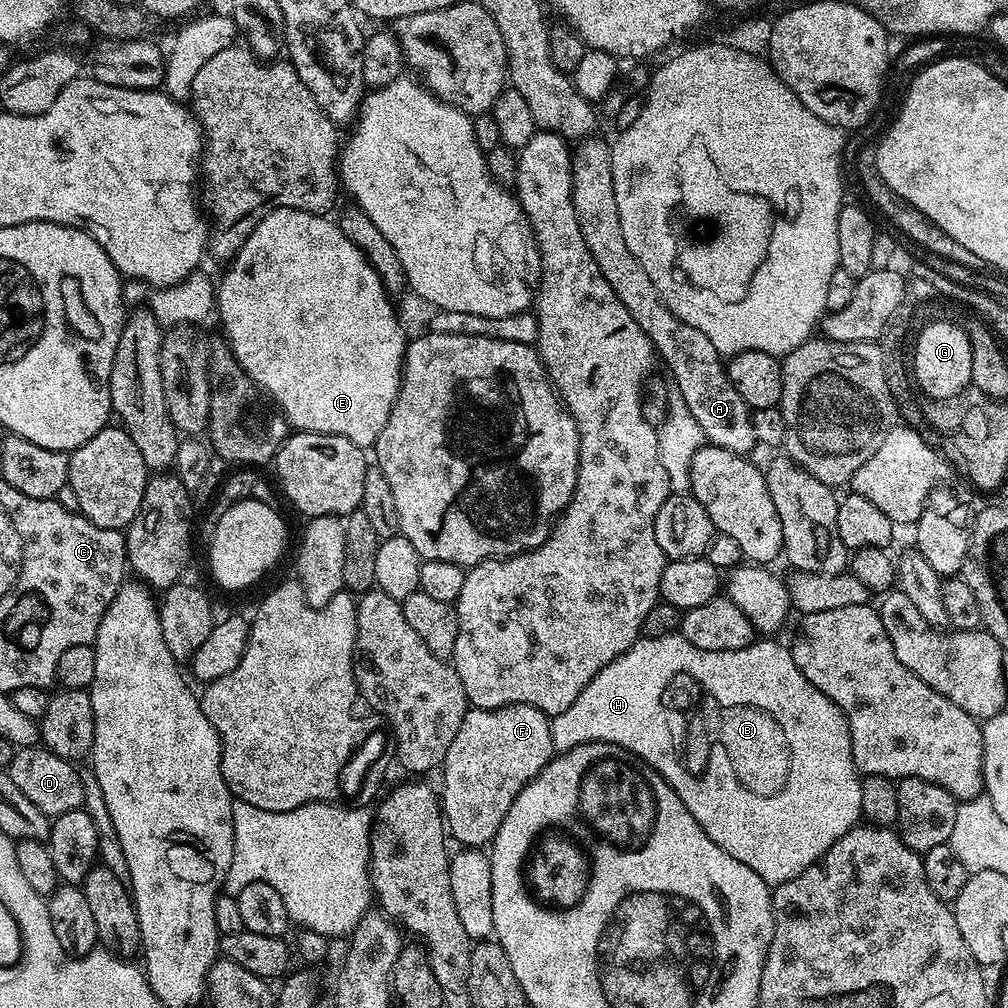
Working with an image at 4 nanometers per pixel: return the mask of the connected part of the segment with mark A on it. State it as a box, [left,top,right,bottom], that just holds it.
[572,140,757,456]

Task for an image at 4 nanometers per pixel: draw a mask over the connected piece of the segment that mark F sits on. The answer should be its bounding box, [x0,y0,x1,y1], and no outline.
[440,704,556,847]

